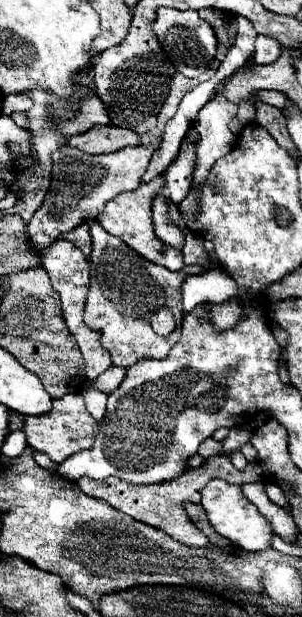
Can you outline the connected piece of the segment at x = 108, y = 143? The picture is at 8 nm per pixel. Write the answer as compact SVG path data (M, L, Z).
M93 126L91 130L67 138L69 146L75 146L87 154L109 154L123 146L137 146L139 136L125 128L115 126Z

